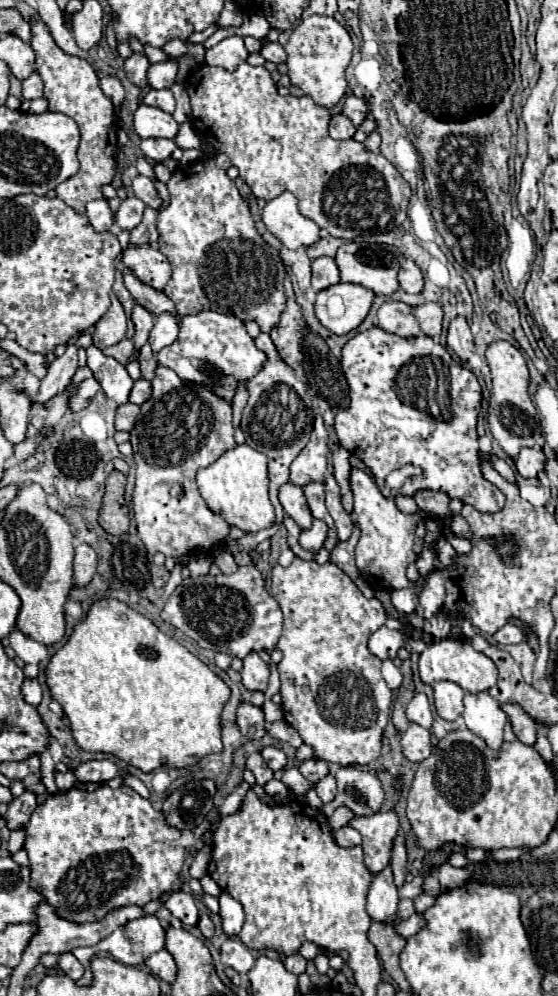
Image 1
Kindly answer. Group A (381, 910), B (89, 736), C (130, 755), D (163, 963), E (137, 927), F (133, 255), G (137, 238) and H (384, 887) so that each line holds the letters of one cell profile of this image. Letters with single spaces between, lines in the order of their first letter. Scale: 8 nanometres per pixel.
A H
B C
D
E
F
G

